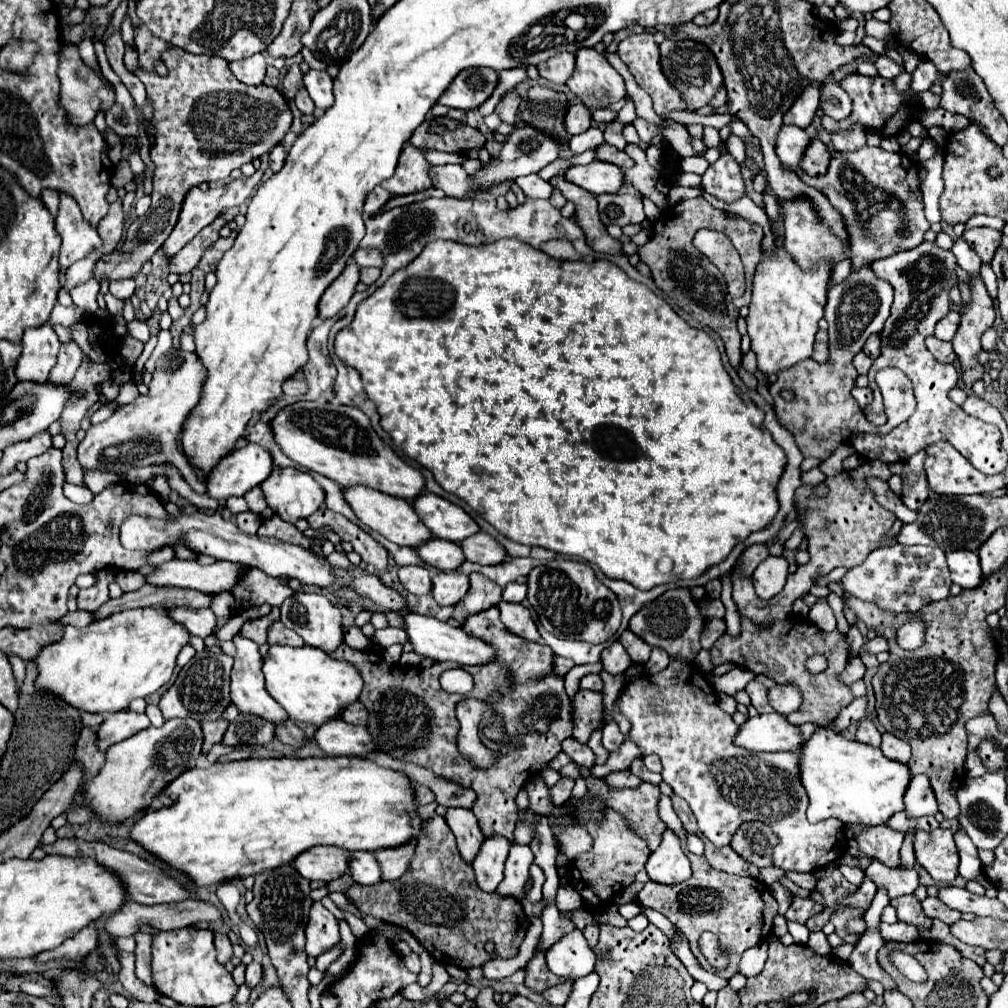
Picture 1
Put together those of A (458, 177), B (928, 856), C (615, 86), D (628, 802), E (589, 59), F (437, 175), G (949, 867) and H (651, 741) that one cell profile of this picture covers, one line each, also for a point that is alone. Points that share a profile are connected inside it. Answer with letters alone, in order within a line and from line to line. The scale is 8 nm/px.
A F
B G
C E
D
H

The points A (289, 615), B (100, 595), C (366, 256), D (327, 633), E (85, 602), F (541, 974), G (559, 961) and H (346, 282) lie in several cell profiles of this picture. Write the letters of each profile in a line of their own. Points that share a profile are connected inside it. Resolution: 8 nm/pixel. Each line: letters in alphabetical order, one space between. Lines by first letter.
A D
B E
C
F
G
H

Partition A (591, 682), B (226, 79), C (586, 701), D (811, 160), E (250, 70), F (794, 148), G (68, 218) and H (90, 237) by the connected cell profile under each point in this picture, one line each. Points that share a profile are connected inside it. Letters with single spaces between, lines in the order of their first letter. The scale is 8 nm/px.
A
B
C
D
E
F
G H

